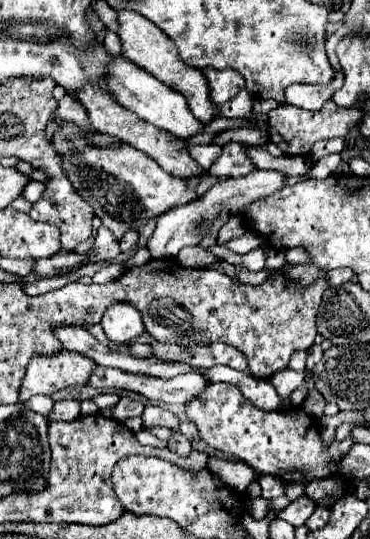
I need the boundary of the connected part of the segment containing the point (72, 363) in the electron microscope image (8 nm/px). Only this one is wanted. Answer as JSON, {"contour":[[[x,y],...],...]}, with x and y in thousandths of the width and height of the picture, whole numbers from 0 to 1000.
{"contour":[[[162,651],[124,662],[103,659],[70,681],[49,744],[65,751],[86,733],[141,733],[189,714],[238,711],[254,677],[243,662],[200,651]]]}

